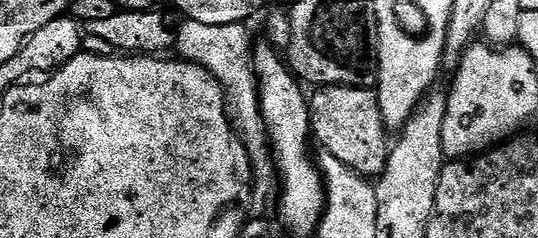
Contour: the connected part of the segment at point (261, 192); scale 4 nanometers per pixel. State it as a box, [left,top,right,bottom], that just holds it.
[175,18,278,216]

